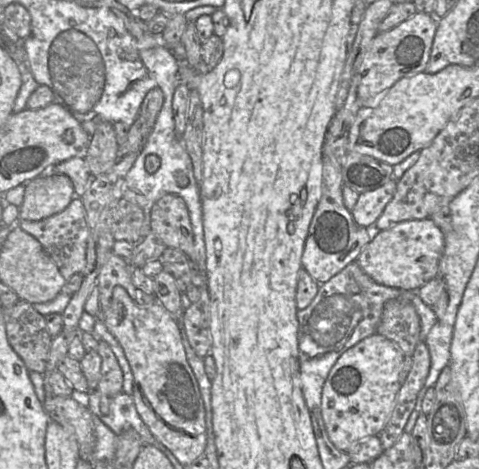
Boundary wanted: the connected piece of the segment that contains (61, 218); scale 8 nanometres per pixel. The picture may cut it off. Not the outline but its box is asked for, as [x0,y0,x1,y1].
[19,196,89,281]

